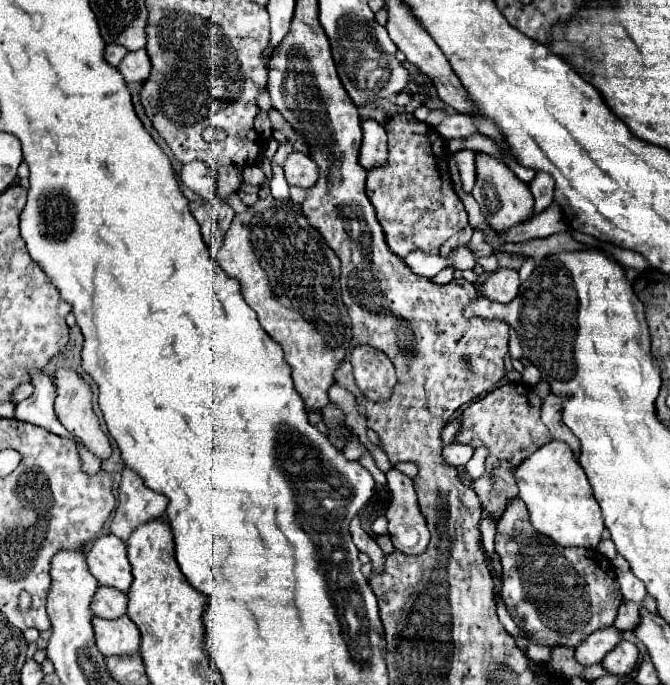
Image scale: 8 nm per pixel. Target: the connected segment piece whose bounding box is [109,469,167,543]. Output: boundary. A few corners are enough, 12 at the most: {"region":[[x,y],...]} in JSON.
{"region":[[123,469],[109,529],[123,543],[165,515],[165,495]]}

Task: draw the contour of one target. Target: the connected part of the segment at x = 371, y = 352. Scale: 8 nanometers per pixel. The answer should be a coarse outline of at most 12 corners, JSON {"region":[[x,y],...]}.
{"region":[[369,345],[351,353],[357,387],[373,401],[395,385],[393,363]]}

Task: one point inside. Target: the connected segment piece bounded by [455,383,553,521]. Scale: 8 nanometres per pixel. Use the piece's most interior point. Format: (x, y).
(506, 421)

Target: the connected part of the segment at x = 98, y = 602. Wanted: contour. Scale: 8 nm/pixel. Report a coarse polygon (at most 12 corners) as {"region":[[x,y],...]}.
{"region":[[97,587],[91,601],[95,617],[121,617],[127,595],[115,587]]}

